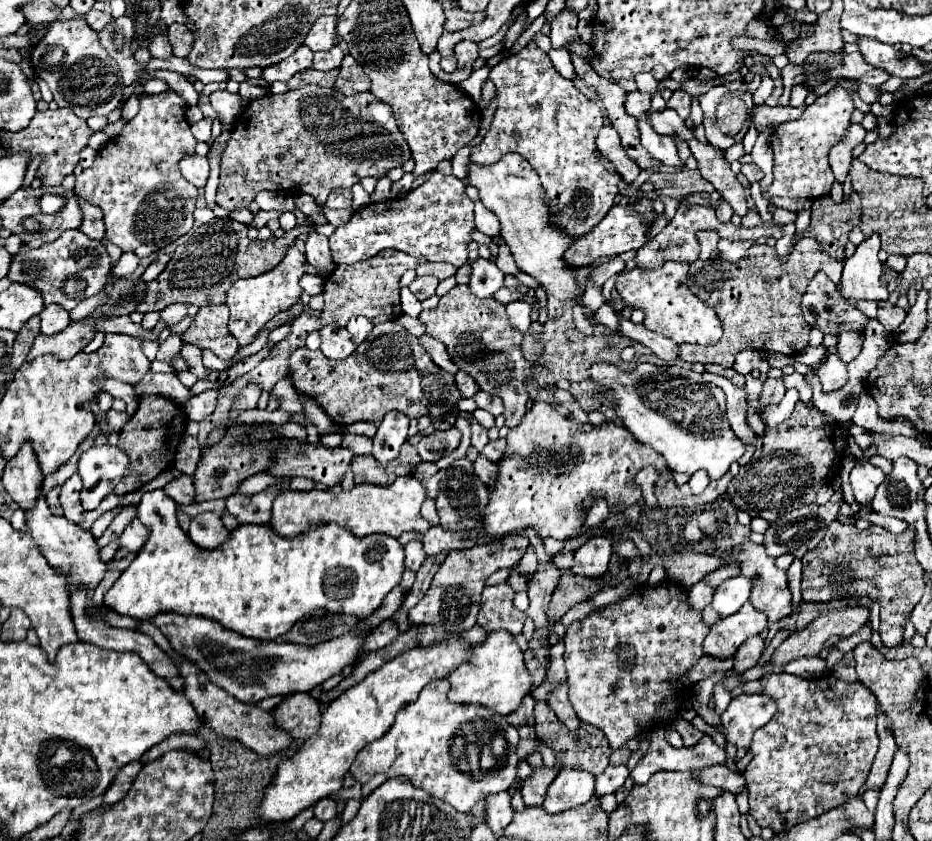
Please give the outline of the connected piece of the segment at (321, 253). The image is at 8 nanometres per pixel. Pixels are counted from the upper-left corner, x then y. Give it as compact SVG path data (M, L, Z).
M309 232L309 238L305 242L305 256L307 256L307 262L315 268L329 268L333 264L333 260L329 258L327 236Z

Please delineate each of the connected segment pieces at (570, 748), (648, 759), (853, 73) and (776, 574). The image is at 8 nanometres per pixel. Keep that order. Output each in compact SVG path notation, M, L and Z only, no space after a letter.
M537 702L535 704L535 732L537 732L539 740L543 740L549 748L555 750L555 754L557 754L557 766L581 768L581 770L591 772L593 776L599 776L609 766L611 746L609 746L605 734L601 734L601 730L597 730L595 726L589 726L589 724L581 724L579 730L569 732L567 726L547 706L547 702Z
M657 728L651 734L647 754L637 762L637 766L631 772L631 778L635 780L635 784L641 784L661 770L685 772L685 770L701 770L717 764L727 764L727 754L725 754L725 748L717 746L709 734L705 734L699 740L699 744L691 748L685 748L685 746L673 748L665 740L663 728Z
M813 52L807 56L803 64L803 72L807 76L809 90L819 88L827 78L835 78L835 76L853 78L869 86L881 86L889 80L889 74L883 68L875 68L869 62L865 62L861 52L853 52L853 54Z
M745 540L743 542L743 552L739 552L735 556L733 556L733 552L729 552L725 558L729 562L739 562L741 564L741 574L745 574L753 582L753 590L751 590L749 602L757 610L761 610L761 612L767 614L769 624L779 622L781 618L785 618L785 616L791 614L793 600L791 600L791 590L789 590L789 584L787 584L787 572L775 566L775 560L771 556L767 556L767 552L765 552L763 546L753 544L751 540Z

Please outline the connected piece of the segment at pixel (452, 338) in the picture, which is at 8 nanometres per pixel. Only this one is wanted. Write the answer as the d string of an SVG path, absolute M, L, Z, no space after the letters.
M457 284L439 300L433 310L423 310L419 320L427 326L429 336L447 346L449 356L459 370L467 370L481 390L503 398L503 416L507 418L505 424L509 428L519 426L527 404L525 380L531 376L531 372L539 372L541 366L529 366L529 362L523 358L523 334L511 326L505 304L497 302L495 298L477 298L469 286Z

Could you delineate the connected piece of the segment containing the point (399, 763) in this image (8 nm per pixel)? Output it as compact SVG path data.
M447 680L429 682L417 702L397 714L395 726L357 754L351 764L355 780L365 784L375 774L385 774L387 778L407 776L413 786L449 802L459 812L469 812L489 794L509 790L517 782L519 732L495 710L451 702L447 698L449 688Z

